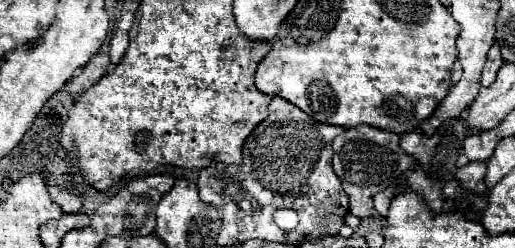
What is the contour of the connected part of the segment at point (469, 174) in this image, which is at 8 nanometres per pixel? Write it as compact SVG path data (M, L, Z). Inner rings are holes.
M479 160L479 162L465 164L463 168L459 168L457 170L457 180L463 182L467 190L473 190L477 194L485 194L487 192L485 172L487 172L487 162Z

